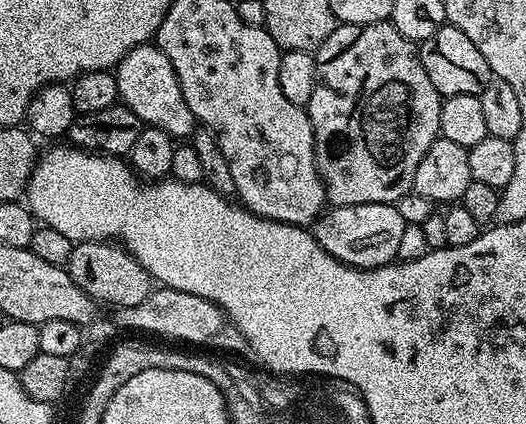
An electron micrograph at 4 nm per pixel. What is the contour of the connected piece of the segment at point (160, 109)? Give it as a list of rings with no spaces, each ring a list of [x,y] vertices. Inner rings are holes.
[[[152,42],[140,43],[131,49],[117,62],[118,100],[135,113],[146,127],[163,129],[163,133],[181,141],[192,136],[195,130],[195,120],[191,109],[187,109],[187,101],[183,101],[183,89],[179,85],[179,77],[175,77],[175,69],[171,69],[171,61],[167,61],[167,53],[163,53]]]

